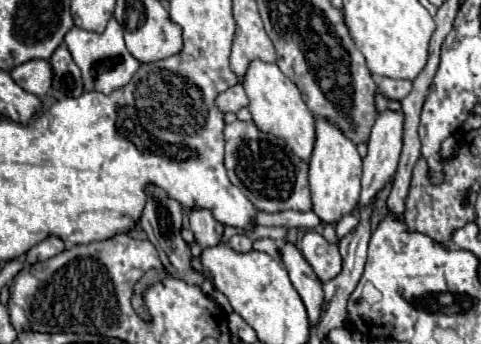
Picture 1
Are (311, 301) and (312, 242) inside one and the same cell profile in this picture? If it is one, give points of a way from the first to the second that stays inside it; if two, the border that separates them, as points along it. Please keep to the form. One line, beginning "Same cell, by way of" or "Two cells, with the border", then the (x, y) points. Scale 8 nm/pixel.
Two cells, with the border (298, 244), (300, 252), (302, 252), (308, 264), (312, 267), (314, 274), (323, 283)

